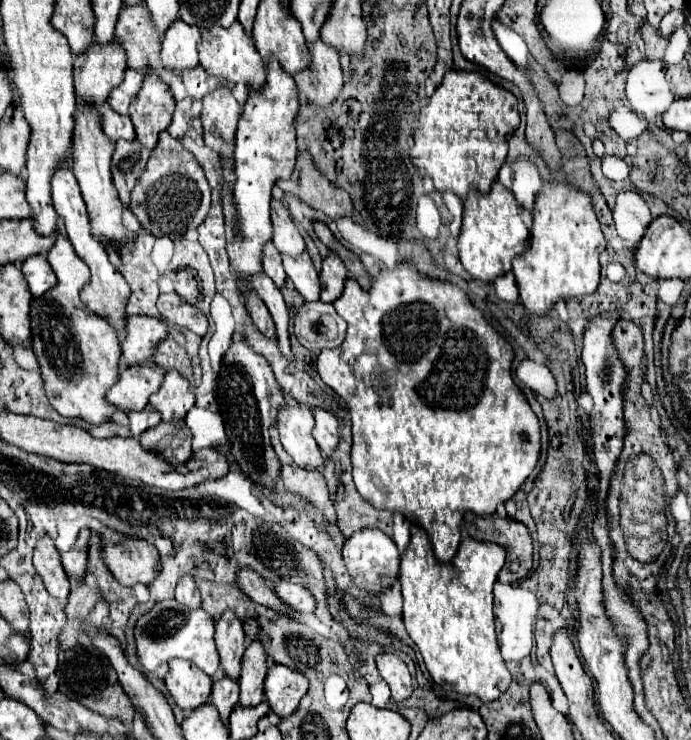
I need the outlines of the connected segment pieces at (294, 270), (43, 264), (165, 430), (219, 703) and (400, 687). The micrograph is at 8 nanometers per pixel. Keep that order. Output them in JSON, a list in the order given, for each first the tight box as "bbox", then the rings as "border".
[{"bbox":[283,249,319,301],"border":[[[307,249],[305,253],[301,253],[301,257],[283,257],[283,269],[287,277],[295,283],[295,289],[305,297],[305,301],[319,299],[319,275]]]},{"bbox":[21,253,57,297],"border":[[[37,253],[29,259],[25,259],[21,265],[21,271],[25,275],[25,281],[29,283],[33,297],[41,297],[45,291],[49,291],[49,289],[53,289],[53,285],[57,285],[57,279],[53,277],[53,269],[43,253]]]},{"bbox":[139,419,193,465],"border":[[[181,419],[177,425],[165,425],[161,421],[153,429],[147,429],[139,441],[143,447],[153,449],[155,453],[167,455],[167,461],[173,461],[173,465],[185,463],[193,453],[191,433],[187,433],[185,419]]]},{"bbox":[211,677,239,723],"border":[[[221,677],[213,683],[211,701],[217,707],[223,723],[229,723],[229,713],[239,703],[239,685],[237,681],[229,681],[229,677]]]},{"bbox":[377,653,413,701],"border":[[[395,653],[377,655],[379,675],[389,683],[391,697],[395,701],[403,701],[413,693],[413,679],[407,665]]]}]

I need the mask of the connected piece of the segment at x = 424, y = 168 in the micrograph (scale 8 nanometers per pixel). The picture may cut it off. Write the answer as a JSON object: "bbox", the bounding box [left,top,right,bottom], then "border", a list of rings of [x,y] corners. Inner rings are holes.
{"bbox":[411,69,519,199],"border":[[[451,69],[429,97],[429,103],[421,107],[411,161],[423,175],[433,179],[437,191],[453,191],[465,199],[473,183],[481,193],[487,193],[505,163],[507,141],[517,127],[519,111],[513,93],[481,73]]]}

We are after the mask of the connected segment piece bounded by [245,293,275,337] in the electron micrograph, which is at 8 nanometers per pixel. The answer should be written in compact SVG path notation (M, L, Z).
M249 293L249 301L245 301L245 307L253 319L253 323L257 325L257 329L265 335L265 337L275 337L275 323L265 307L265 303L257 297L257 293Z

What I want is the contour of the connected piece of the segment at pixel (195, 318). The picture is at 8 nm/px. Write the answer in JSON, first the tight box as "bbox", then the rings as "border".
{"bbox":[157,291,207,335],"border":[[[175,291],[159,295],[157,309],[161,317],[165,317],[169,323],[191,329],[197,335],[203,335],[207,331],[207,317],[199,309],[193,309],[193,305],[189,305]]]}

